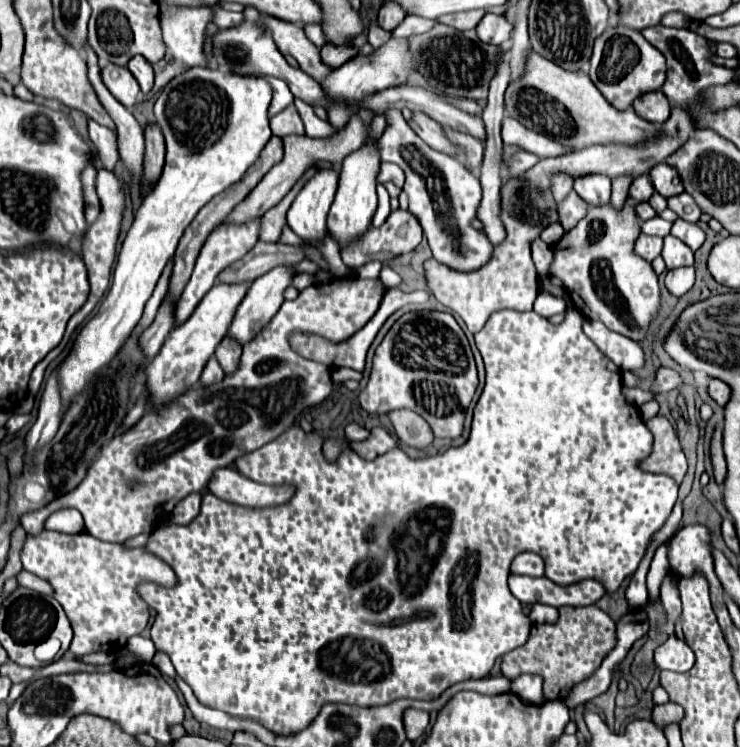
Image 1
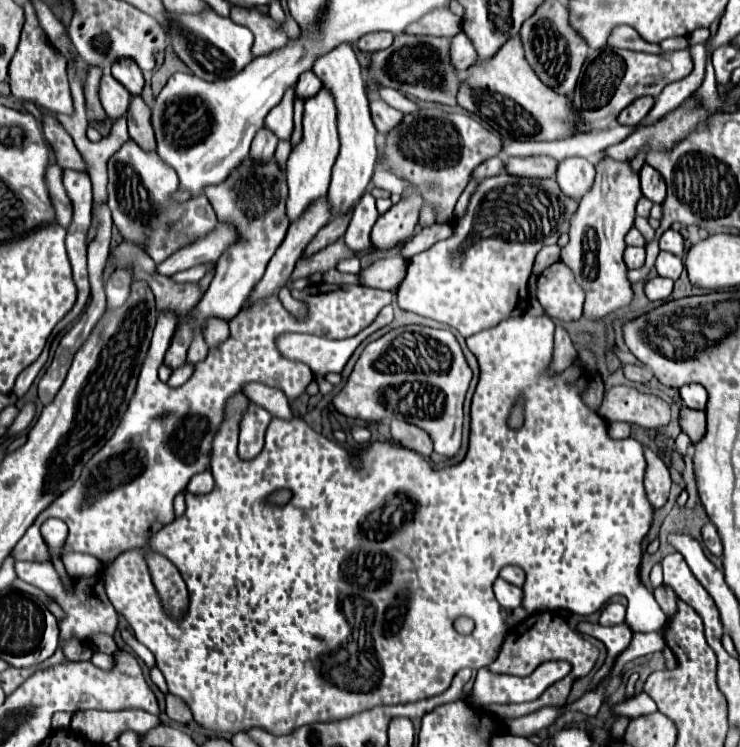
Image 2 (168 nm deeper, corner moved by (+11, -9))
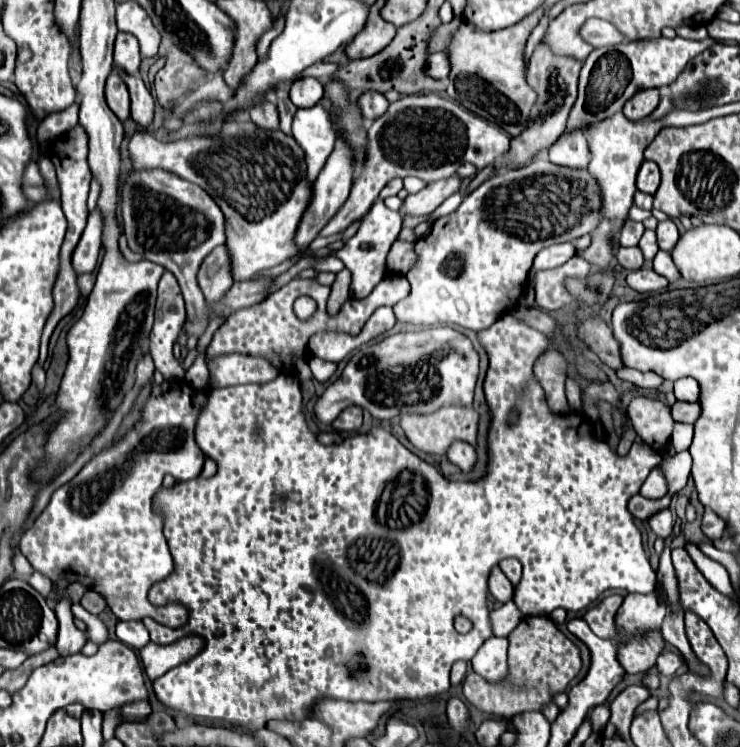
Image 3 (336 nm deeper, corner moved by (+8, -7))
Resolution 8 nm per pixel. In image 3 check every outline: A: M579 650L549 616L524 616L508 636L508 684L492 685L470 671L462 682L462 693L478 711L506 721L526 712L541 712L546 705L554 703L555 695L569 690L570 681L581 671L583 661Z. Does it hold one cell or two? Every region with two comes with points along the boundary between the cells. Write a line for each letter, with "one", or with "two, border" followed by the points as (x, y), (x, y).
A: one

